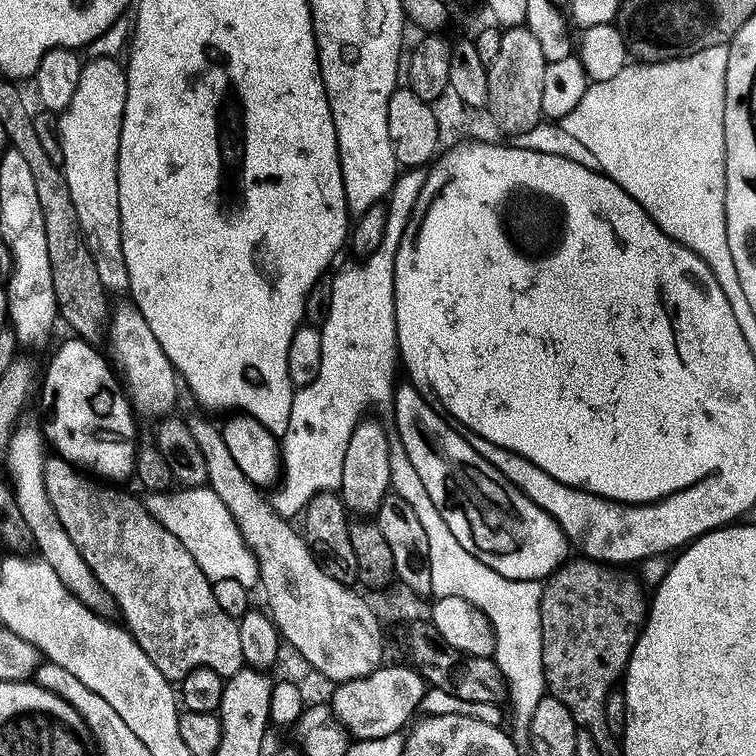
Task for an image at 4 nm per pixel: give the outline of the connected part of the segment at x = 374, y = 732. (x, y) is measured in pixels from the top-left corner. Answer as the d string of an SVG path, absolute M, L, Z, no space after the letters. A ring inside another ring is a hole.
M407 663L387 664L375 668L368 676L346 680L333 687L336 689L332 692L330 707L349 737L364 740L399 733L417 715L426 691L425 679Z

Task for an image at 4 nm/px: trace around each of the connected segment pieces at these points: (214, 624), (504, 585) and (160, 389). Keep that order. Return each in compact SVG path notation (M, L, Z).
M55 454L49 455L44 461L44 485L50 506L54 506L54 514L70 536L70 542L74 542L86 566L104 587L109 601L120 611L119 619L136 639L138 646L142 646L146 658L150 658L150 662L162 670L167 680L179 682L195 668L209 668L227 678L245 667L237 617L226 614L226 610L218 606L212 581L202 574L198 562L194 562L186 546L182 546L182 542L178 542L170 530L163 528L141 501L139 504L130 493L119 492L116 489L119 487L109 486L85 474L69 460Z
M396 450L391 455L391 491L410 504L411 509L418 514L423 529L426 530L430 573L433 579L431 595L433 597L457 596L478 606L478 610L486 614L496 635L494 659L507 683L506 704L512 707L513 712L511 731L517 737L527 737L528 723L534 714L534 706L538 706L538 702L546 694L542 666L542 622L540 621L541 581L502 578L502 574L478 562L478 558L474 558L474 554L470 554L470 550L464 549L458 543L458 538L450 534L450 526L446 526L442 514L438 514L430 494L426 494L426 486L422 486L422 478L418 478L418 473L414 471L414 466L410 466L403 451Z
M125 302L125 304L120 304L117 308L115 305L111 309L110 319L107 321L106 327L106 344L112 347L112 356L110 352L111 363L115 365L122 377L123 387L126 389L126 395L135 415L140 418L143 416L163 418L169 415L175 409L172 407L176 404L176 384L178 388L176 367L170 362L170 358L166 358L162 346L158 346L158 338L154 338L154 334L150 334L150 326L146 326L146 318L142 318L142 314L135 304Z

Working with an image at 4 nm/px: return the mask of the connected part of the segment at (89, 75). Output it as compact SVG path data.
M97 56L89 59L80 69L78 90L70 98L70 104L58 116L58 135L62 146L62 171L66 186L70 186L70 202L74 202L74 211L78 214L78 226L84 235L90 258L94 258L94 267L98 269L98 278L109 293L128 292L128 271L122 254L122 222L118 210L118 146L120 145L120 127L126 106L128 93L128 74L119 59L110 56Z

